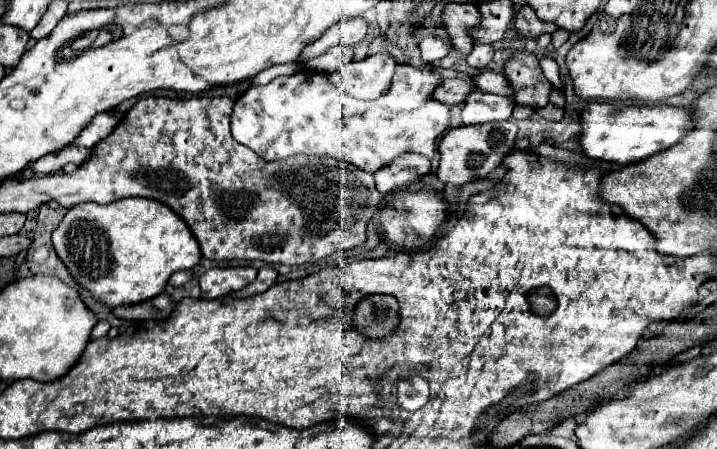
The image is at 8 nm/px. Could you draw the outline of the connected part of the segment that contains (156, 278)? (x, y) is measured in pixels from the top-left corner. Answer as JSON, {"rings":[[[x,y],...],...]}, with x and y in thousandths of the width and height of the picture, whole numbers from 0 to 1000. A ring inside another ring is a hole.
{"rings":[[[170,441],[153,454],[117,450],[100,459],[73,521],[73,543],[84,579],[95,592],[109,637],[128,650],[131,664],[151,682],[181,682],[209,668],[229,650],[234,619],[248,601],[271,597],[279,575],[279,548],[262,499],[226,450],[209,441]]]}

